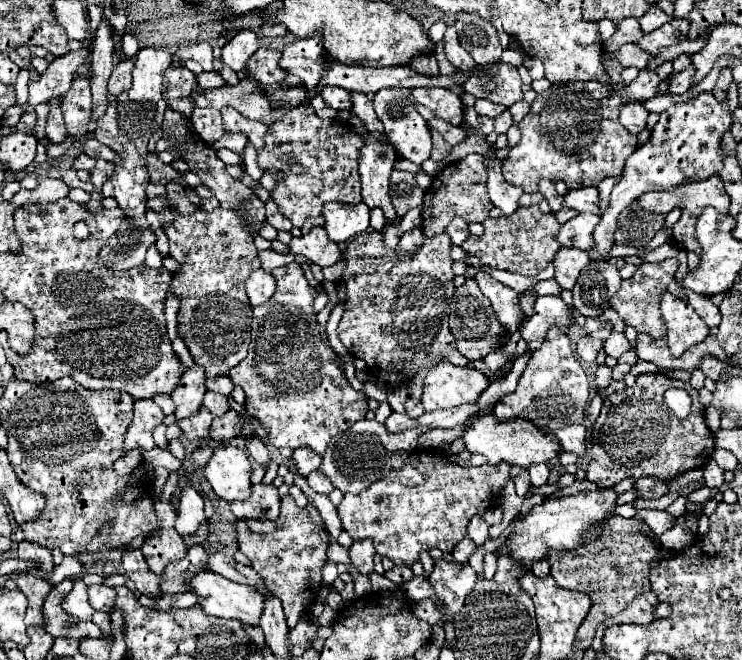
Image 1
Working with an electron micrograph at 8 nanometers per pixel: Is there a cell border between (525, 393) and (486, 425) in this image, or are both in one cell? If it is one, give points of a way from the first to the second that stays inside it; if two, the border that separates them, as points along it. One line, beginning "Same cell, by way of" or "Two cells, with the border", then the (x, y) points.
Two cells, with the border (492, 411), (494, 412), (495, 418), (498, 419), (499, 422), (507, 422), (513, 418), (525, 418), (525, 420), (533, 422), (533, 424), (535, 424)

